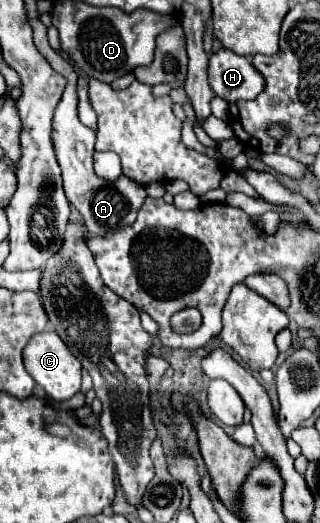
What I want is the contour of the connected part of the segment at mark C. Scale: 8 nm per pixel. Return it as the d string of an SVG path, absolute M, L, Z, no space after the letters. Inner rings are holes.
M43 331L33 335L33 339L25 345L23 363L27 373L53 401L67 401L81 389L81 363L71 355L69 347L63 343L61 337L55 335L55 331Z

